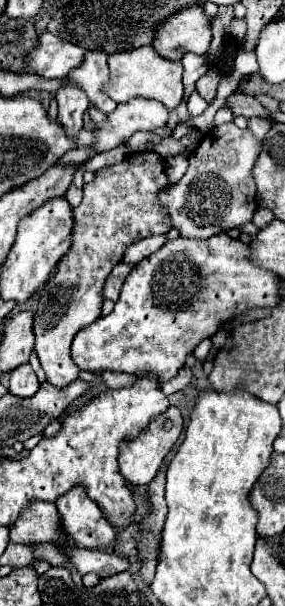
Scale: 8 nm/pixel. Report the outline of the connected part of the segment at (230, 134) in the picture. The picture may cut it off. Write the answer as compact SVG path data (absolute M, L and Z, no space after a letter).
M235 123L213 127L189 155L189 169L179 183L159 193L161 205L167 207L173 227L187 239L209 239L227 229L249 223L255 203L255 181L251 169L261 153L261 141Z

